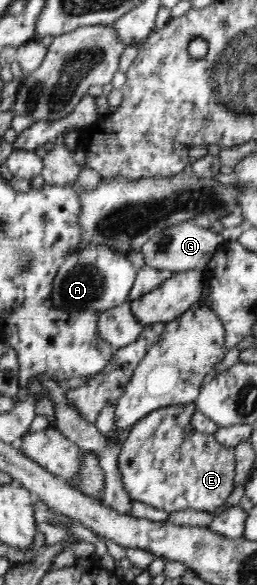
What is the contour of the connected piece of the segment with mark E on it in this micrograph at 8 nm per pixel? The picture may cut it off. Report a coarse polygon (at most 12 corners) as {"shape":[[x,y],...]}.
{"shape":[[194,403],[131,426],[118,471],[132,500],[213,513],[235,448],[192,427]]}

